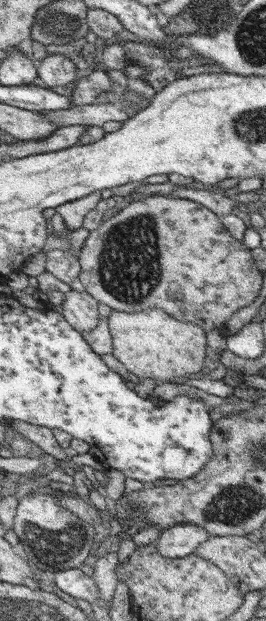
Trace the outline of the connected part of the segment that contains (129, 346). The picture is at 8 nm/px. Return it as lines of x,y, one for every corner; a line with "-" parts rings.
150,308
141,312
111,311
108,316
111,336
114,341
114,356
126,368
140,378
154,378
159,383
177,382
182,377
197,376
203,368
203,350
205,350
205,332
201,326
190,322
181,322
169,315
166,311
158,308

